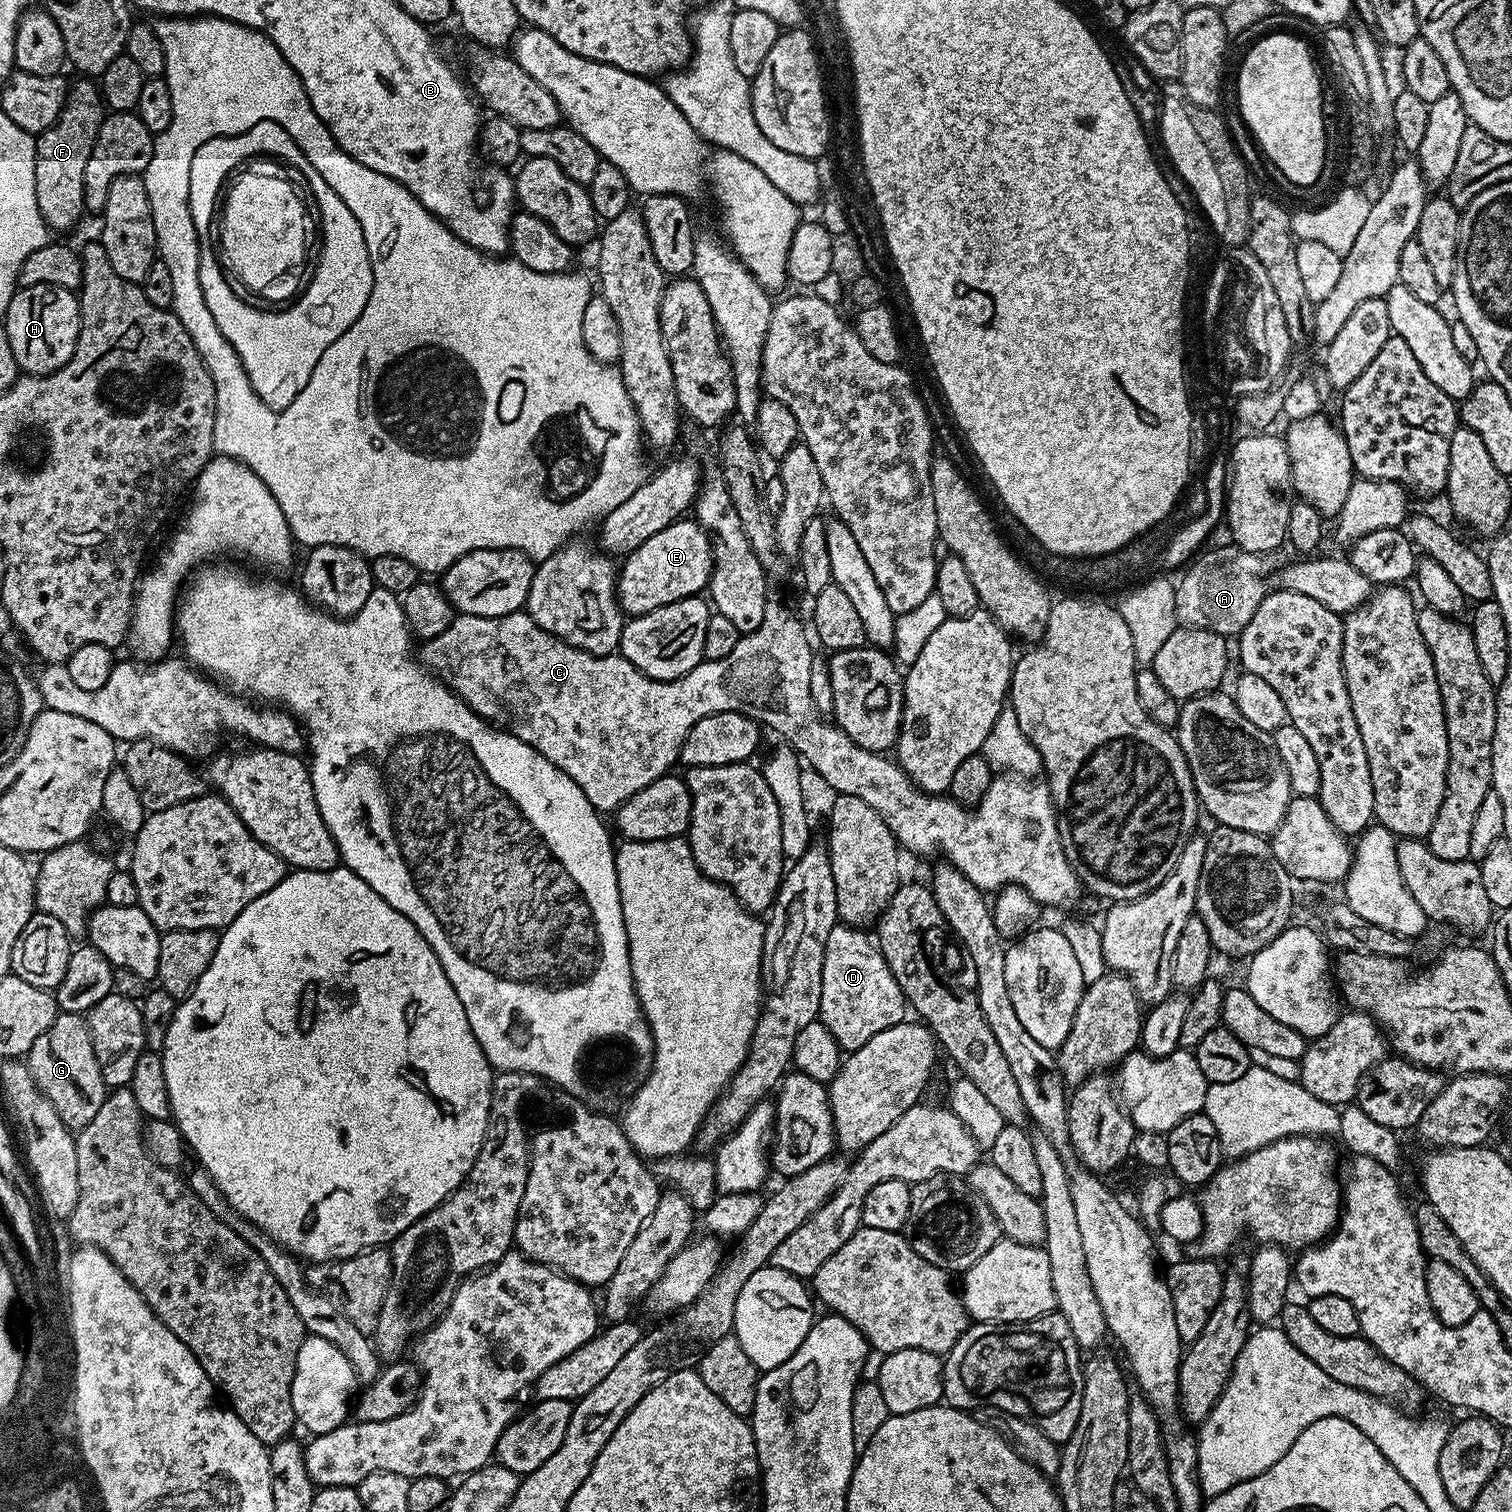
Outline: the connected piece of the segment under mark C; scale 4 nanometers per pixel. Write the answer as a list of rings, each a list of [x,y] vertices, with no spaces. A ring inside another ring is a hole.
[[[772,598],[769,599],[766,606],[766,614],[762,618],[762,626],[753,632],[743,633],[740,641],[734,646],[734,650],[730,651],[728,657],[718,658],[717,660],[705,659],[698,666],[694,666],[694,670],[690,670],[684,676],[679,676],[676,680],[652,680],[646,674],[642,674],[637,670],[625,656],[619,654],[595,656],[594,654],[586,654],[582,650],[578,650],[574,646],[562,642],[554,634],[542,630],[542,626],[538,626],[538,622],[534,622],[534,618],[530,618],[527,611],[521,610],[511,612],[505,616],[499,616],[498,618],[457,615],[452,620],[450,626],[446,626],[446,630],[442,630],[442,634],[438,634],[438,638],[427,641],[423,645],[424,657],[422,656],[422,660],[439,679],[444,681],[445,686],[462,703],[470,706],[470,710],[477,712],[483,720],[491,722],[495,727],[508,732],[512,736],[516,736],[522,742],[526,742],[526,746],[538,750],[538,754],[542,754],[542,758],[546,758],[554,766],[558,766],[558,770],[562,770],[570,778],[574,778],[574,782],[578,782],[582,794],[586,794],[588,801],[601,814],[607,814],[607,812],[609,814],[615,813],[632,795],[642,790],[643,787],[650,786],[660,776],[665,775],[671,769],[668,767],[672,763],[675,765],[679,761],[682,746],[686,742],[690,730],[699,720],[706,718],[710,714],[718,714],[719,712],[742,712],[744,715],[750,716],[753,720],[759,722],[765,729],[773,728],[778,735],[782,736],[783,738],[781,739],[785,743],[788,743],[807,765],[809,763],[816,770],[817,774],[834,790],[833,793],[861,798],[862,802],[866,802],[868,806],[873,807],[878,812],[878,816],[886,822],[891,832],[895,835],[897,843],[905,851],[908,849],[916,854],[932,854],[936,850],[942,852],[946,855],[943,857],[949,863],[955,865],[958,871],[975,885],[976,888],[979,888],[980,891],[996,892],[1007,884],[1016,884],[1027,890],[1038,904],[1045,907],[1047,905],[1064,906],[1070,904],[1079,896],[1080,892],[1082,893],[1081,882],[1077,878],[1077,875],[1074,874],[1073,868],[1069,866],[1069,860],[1066,858],[1064,847],[1061,844],[1061,836],[1058,834],[1057,828],[1056,811],[1053,809],[1052,795],[1049,794],[1049,788],[1045,781],[1038,778],[1030,779],[1027,776],[1016,773],[995,775],[979,803],[968,809],[947,795],[921,791],[909,776],[901,770],[896,761],[881,753],[862,750],[835,723],[828,722],[826,724],[823,721],[825,719],[816,711],[816,707],[813,706],[813,702],[811,701],[810,666],[812,665],[814,649],[812,649],[813,641],[810,639],[810,636],[809,640],[807,634],[804,633],[803,626],[800,625],[799,618],[782,601]]]

